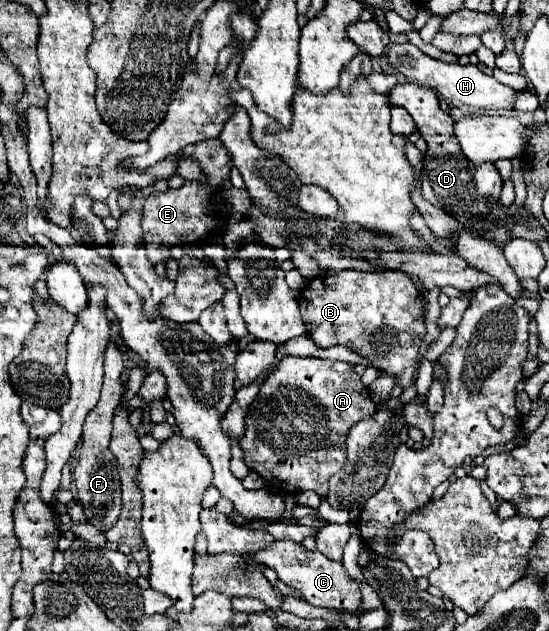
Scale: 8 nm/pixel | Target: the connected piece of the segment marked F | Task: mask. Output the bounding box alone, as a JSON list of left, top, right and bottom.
[73,342,123,532]

